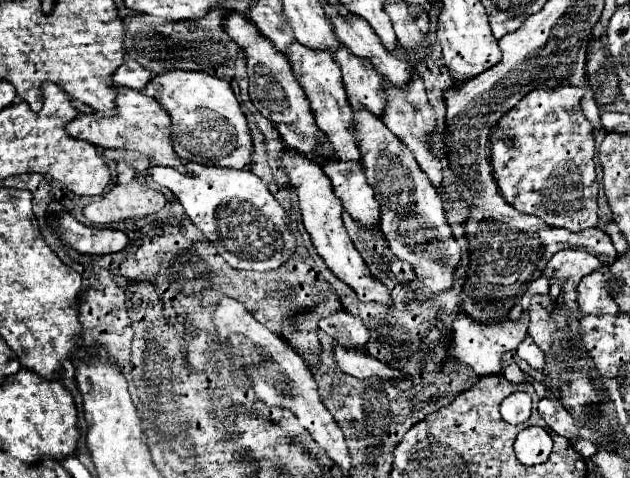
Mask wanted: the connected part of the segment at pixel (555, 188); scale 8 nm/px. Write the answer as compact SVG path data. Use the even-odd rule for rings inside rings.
M559 86L559 88L551 88L551 90L531 90L531 94L525 94L517 106L513 110L509 110L503 118L499 118L497 126L491 130L491 138L489 138L489 148L491 148L491 168L493 168L493 178L503 194L503 198L519 212L523 214L533 214L537 218L541 218L545 224L549 226L555 226L555 228L565 228L565 230L571 230L571 232L577 232L577 230L585 230L585 228L595 228L597 222L599 222L599 216L597 216L597 190L599 190L599 184L597 184L597 170L595 170L595 162L593 162L593 156L595 156L595 140L591 136L591 124L585 120L583 112L581 112L581 100L583 96L583 90L579 88L573 88L573 86Z

